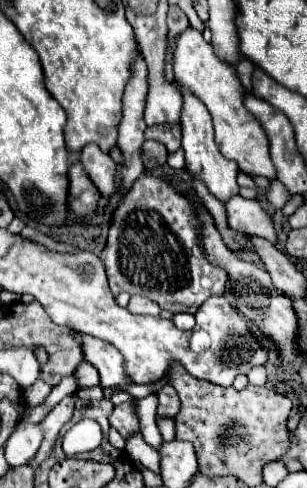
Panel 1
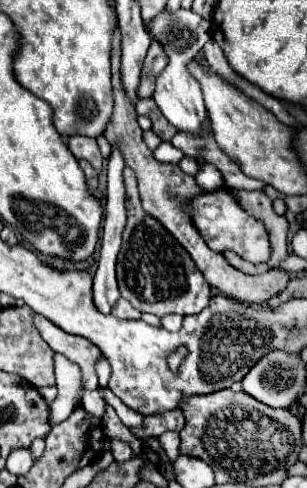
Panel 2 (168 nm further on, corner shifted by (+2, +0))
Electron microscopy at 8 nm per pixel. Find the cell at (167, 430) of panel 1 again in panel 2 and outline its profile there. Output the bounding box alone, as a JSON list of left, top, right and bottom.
[158,431,180,461]

